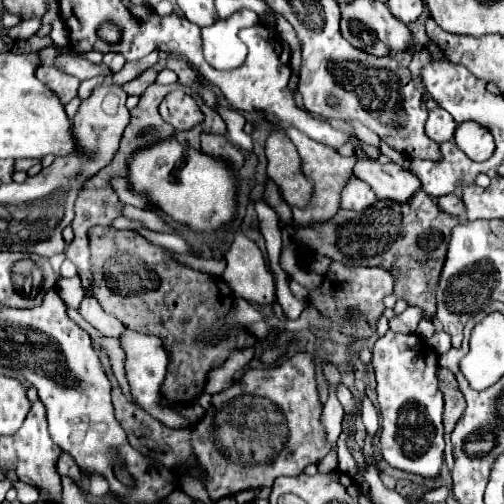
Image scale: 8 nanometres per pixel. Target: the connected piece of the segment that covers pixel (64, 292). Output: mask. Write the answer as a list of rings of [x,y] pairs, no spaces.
[[[74,276],[74,278],[60,278],[58,294],[70,308],[78,308],[82,298],[84,298],[84,292],[82,292],[82,286],[80,286],[80,278],[78,276]]]

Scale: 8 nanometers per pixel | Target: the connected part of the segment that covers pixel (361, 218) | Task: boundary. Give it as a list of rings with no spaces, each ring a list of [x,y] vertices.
[[[416,192],[408,202],[376,200],[364,212],[338,210],[330,220],[312,222],[306,226],[294,226],[298,242],[314,254],[322,254],[342,264],[382,266],[396,276],[394,296],[406,300],[408,306],[416,306],[424,312],[426,320],[436,316],[436,286],[442,264],[446,260],[446,248],[450,232],[458,224],[458,218],[446,216],[426,192]]]

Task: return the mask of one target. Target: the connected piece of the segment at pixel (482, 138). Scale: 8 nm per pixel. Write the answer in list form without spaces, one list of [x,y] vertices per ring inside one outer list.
[[[476,122],[458,124],[454,140],[458,148],[474,162],[484,162],[494,154],[494,138],[490,130]]]

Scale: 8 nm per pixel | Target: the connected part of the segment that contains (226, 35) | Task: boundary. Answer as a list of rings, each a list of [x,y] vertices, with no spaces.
[[[238,10],[232,16],[218,20],[210,28],[202,28],[206,62],[216,70],[234,70],[246,60],[246,46],[238,38],[238,30],[254,26],[258,14],[252,10]]]

